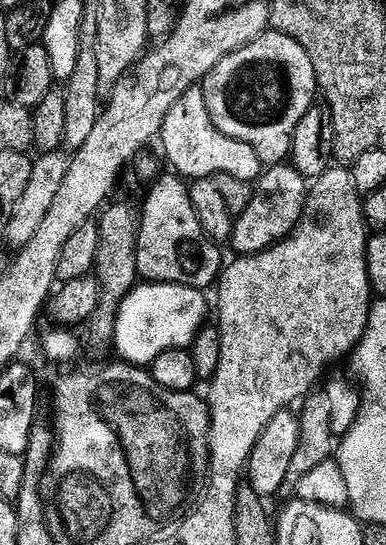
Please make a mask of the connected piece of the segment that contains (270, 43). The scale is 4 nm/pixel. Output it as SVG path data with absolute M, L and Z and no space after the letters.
M264 32L252 42L244 44L239 50L233 51L226 55L211 71L207 77L201 82L201 89L205 96L205 104L223 104L221 98L221 90L225 84L237 84L237 80L241 80L241 74L247 74L247 70L257 70L257 60L273 60L279 62L283 66L293 66L291 70L295 72L295 102L289 110L289 120L287 124L296 129L297 124L301 120L301 116L305 116L305 112L309 112L317 102L317 91L315 84L315 74L313 72L313 64L310 63L309 56L295 40L287 34L278 32Z

